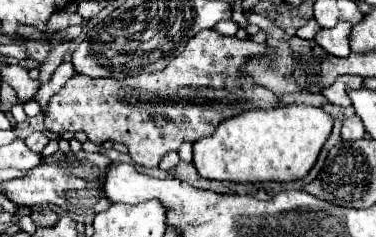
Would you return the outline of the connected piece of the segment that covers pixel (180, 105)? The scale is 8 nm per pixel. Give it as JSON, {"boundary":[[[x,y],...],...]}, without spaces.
{"boundary":[[[203,30],[195,38],[189,40],[183,54],[175,56],[167,68],[151,74],[139,74],[129,76],[125,80],[115,78],[91,78],[83,74],[73,74],[67,84],[51,98],[49,102],[49,114],[45,116],[45,128],[55,134],[65,132],[85,132],[89,140],[93,142],[121,142],[127,146],[129,156],[135,164],[141,166],[157,166],[163,154],[169,150],[179,150],[183,142],[195,142],[203,136],[209,136],[215,126],[231,116],[237,116],[245,110],[259,108],[259,106],[279,106],[277,96],[257,86],[255,82],[239,76],[239,68],[249,56],[261,56],[265,50],[263,44],[257,44],[253,40],[239,40],[237,36],[221,36],[215,30]]]}

